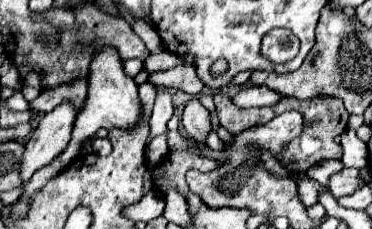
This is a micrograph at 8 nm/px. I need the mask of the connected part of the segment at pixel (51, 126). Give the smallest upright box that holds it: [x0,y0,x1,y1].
[21,101,75,181]

